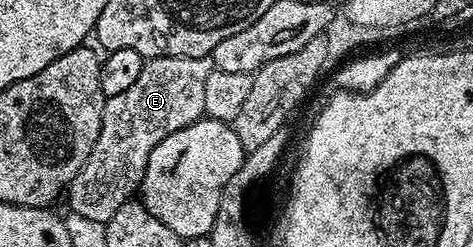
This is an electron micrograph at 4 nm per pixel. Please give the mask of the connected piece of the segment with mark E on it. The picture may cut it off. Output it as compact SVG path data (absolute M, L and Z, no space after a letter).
M210 57L206 58L153 58L144 61L141 76L121 96L113 96L103 103L103 123L97 136L97 144L93 152L85 160L81 172L71 181L65 194L70 213L86 216L89 220L97 220L106 224L113 212L121 208L121 204L132 201L131 194L140 189L145 176L145 168L149 164L149 156L165 136L199 121L205 115L205 79L213 68Z

